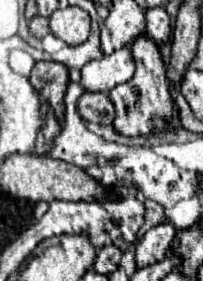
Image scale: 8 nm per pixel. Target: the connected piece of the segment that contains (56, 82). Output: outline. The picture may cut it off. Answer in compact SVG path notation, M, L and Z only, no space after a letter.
M35 62L29 82L53 108L59 124L65 118L65 92L69 86L69 68L59 62Z

